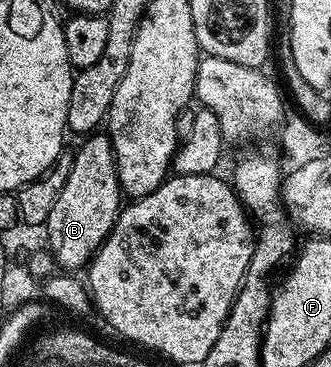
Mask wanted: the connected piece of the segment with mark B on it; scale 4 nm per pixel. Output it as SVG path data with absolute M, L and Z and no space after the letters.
M96 131L84 141L87 142L79 150L74 150L69 179L65 179L65 187L61 187L45 226L47 247L56 264L65 271L77 271L77 268L83 269L90 264L91 258L111 234L123 200L110 136Z

